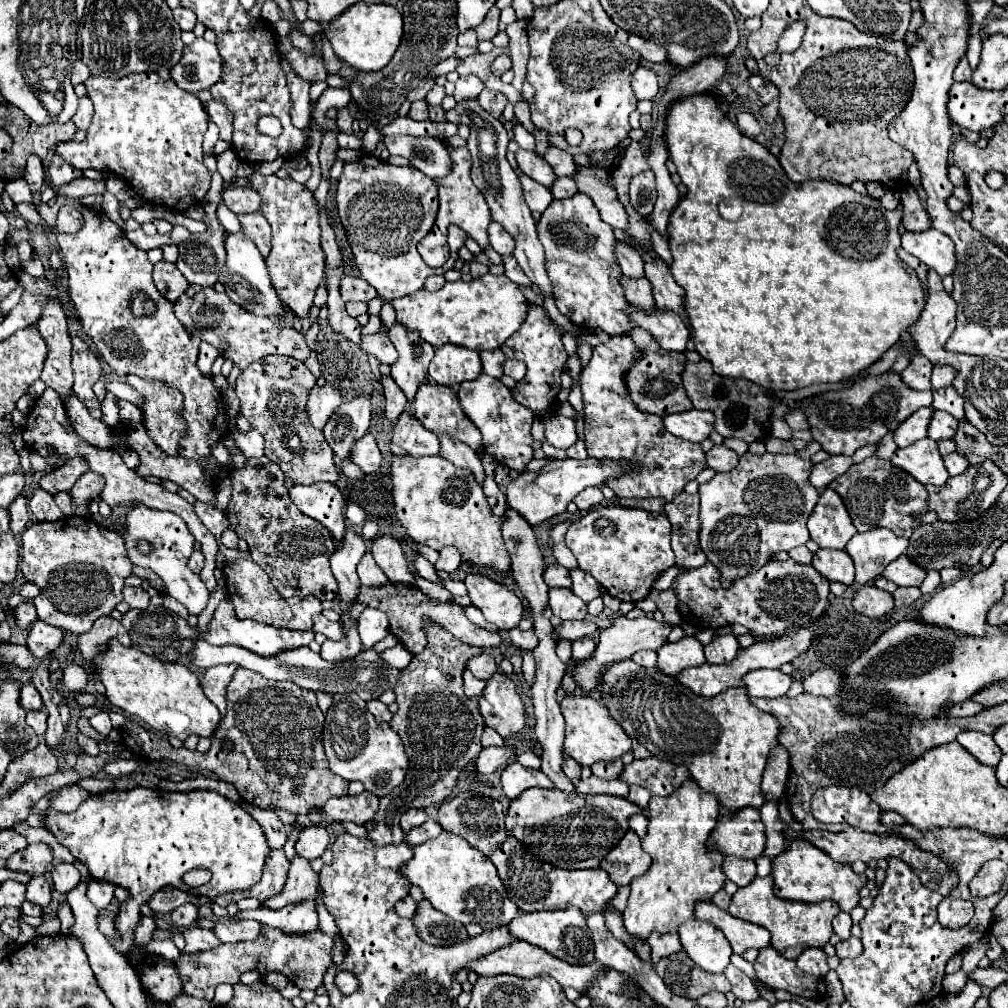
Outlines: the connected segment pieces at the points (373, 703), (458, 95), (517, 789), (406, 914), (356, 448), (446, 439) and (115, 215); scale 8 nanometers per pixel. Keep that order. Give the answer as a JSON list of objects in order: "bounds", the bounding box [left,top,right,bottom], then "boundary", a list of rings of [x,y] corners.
[{"bounds":[366,700,392,722],"boundary":[[[368,700],[368,702],[366,702],[366,708],[368,708],[368,712],[370,712],[378,722],[390,722],[390,718],[392,718],[388,706],[382,704],[380,700]]]},{"bounds":[454,76,484,104],"boundary":[[[460,76],[458,82],[456,82],[456,88],[454,88],[454,100],[458,104],[466,102],[466,100],[476,100],[478,94],[482,92],[484,84],[480,78],[476,76]]]},{"bounds":[502,762,554,800],"boundary":[[[512,762],[502,770],[502,790],[510,800],[518,798],[524,790],[534,788],[534,786],[552,788],[554,784],[540,770],[524,768],[518,762]]]},{"bounds":[394,896,416,918],"boundary":[[[406,896],[404,900],[396,902],[394,910],[396,910],[402,918],[412,918],[412,914],[414,914],[414,910],[416,910],[416,902],[412,900],[412,896]]]},{"bounds":[348,434,382,474],"boundary":[[[366,434],[364,438],[356,440],[356,444],[352,444],[352,456],[348,456],[348,460],[354,462],[364,474],[372,474],[382,460],[374,436]]]},{"bounds":[438,434,484,482],"boundary":[[[438,434],[438,438],[440,438],[440,456],[442,458],[450,460],[458,468],[470,468],[476,474],[476,480],[484,482],[482,462],[476,456],[476,452],[468,448],[468,444],[456,440],[454,436],[446,436],[446,434]]]},{"bounds":[102,192,124,230],"boundary":[[[104,192],[104,204],[102,204],[102,212],[106,214],[106,218],[110,218],[114,224],[118,224],[120,230],[124,230],[124,220],[120,218],[120,204],[116,200],[114,194]]]}]

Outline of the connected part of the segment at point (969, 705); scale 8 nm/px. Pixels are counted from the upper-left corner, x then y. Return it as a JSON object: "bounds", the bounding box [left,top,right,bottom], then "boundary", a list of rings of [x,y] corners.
{"bounds":[946,700,984,716],"boundary":[[[966,700],[964,704],[952,704],[952,708],[946,712],[948,716],[972,716],[972,714],[978,714],[980,710],[984,710],[984,706],[978,706],[970,700]]]}

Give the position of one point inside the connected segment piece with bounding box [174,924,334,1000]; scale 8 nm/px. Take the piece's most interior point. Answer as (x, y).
(303, 960)

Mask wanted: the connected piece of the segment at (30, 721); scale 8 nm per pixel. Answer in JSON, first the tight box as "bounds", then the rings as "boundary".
{"bounds":[26,710,46,736],"boundary":[[[42,710],[28,712],[28,714],[26,714],[26,724],[32,726],[38,736],[42,736],[42,734],[46,732],[46,714],[44,714]]]}

